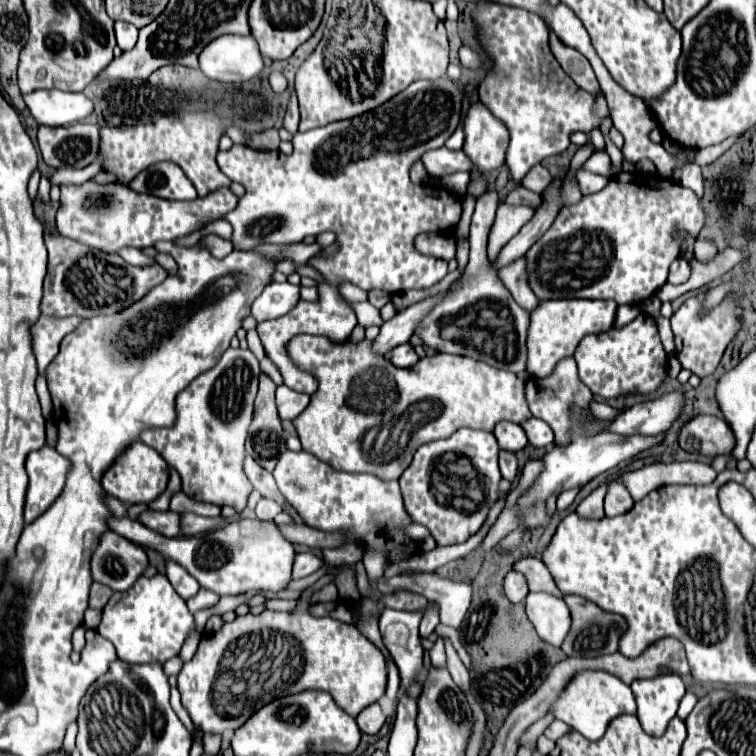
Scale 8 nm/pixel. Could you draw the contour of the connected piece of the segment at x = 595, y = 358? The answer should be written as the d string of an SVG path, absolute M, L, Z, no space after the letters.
M640 314L636 320L622 328L608 330L606 334L586 336L576 354L578 376L592 390L594 396L600 398L618 398L630 394L652 394L668 376L668 354L658 336L658 326L648 314Z

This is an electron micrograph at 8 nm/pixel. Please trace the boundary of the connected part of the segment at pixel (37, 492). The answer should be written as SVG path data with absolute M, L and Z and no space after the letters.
M42 446L40 450L28 454L26 470L30 476L30 484L24 508L26 524L34 522L40 514L44 514L60 496L66 484L70 464L72 462L68 458L64 458L50 446Z

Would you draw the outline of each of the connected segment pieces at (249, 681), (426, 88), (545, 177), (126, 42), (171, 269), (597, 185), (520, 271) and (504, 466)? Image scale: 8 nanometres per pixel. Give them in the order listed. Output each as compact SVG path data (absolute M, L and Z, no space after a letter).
M312 588L302 592L292 612L264 610L258 616L238 616L200 642L194 658L178 674L182 706L200 732L230 734L270 700L302 690L330 692L350 716L384 696L388 682L384 654L356 626L312 616L310 592Z
M438 78L432 82L416 80L404 92L396 94L382 106L372 112L360 114L350 120L340 120L326 124L322 128L308 130L304 134L294 134L292 144L294 152L284 156L282 152L258 152L248 146L232 146L226 152L218 152L220 170L232 180L246 188L246 194L238 200L238 206L226 214L226 220L232 224L234 234L232 242L236 250L250 250L258 244L296 244L302 242L304 236L334 232L338 250L330 256L320 252L310 258L308 266L316 268L324 280L316 284L318 300L306 302L300 300L288 314L272 320L260 322L258 334L266 356L278 366L284 384L296 392L312 394L316 390L316 380L298 370L288 354L286 344L296 334L318 334L328 336L332 342L342 342L350 338L352 328L358 324L352 306L342 298L340 286L344 282L352 282L354 286L368 290L384 290L384 292L406 292L406 290L426 290L438 284L448 274L448 262L442 259L428 258L416 252L414 238L422 232L446 232L454 228L462 214L462 204L453 194L443 188L443 196L435 195L429 186L415 185L410 180L408 172L414 160L420 160L426 150L440 148L452 136L456 126L460 124L460 106L464 98L464 84L454 82L450 78Z
M538 164L538 166L534 166L528 172L528 176L524 178L522 186L528 188L528 190L532 190L532 192L536 192L536 194L542 194L542 190L546 190L550 182L552 182L552 174L544 166Z
M116 22L114 30L116 30L116 40L118 40L120 50L132 50L136 46L136 40L138 40L136 26L132 26L128 22Z
M158 253L155 260L158 264L164 267L170 275L175 275L177 273L178 265L170 255Z
M584 170L576 172L576 180L578 180L582 194L600 192L600 188L604 188L610 182L610 178L606 178L606 176L596 176L596 174L590 174L590 172L584 172Z
M524 258L512 262L512 266L506 266L504 270L498 272L500 280L504 282L504 286L510 290L512 298L524 308L524 310L530 310L534 312L540 304L540 300L532 294L530 286L528 286L528 280L526 280L526 264L524 264Z
M506 450L500 452L500 472L502 472L502 478L506 478L508 482L514 482L514 478L518 476L518 460L512 452L506 452Z

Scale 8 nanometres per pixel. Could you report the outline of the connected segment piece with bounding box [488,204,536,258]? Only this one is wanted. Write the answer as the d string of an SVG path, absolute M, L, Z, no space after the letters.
M500 204L498 212L496 212L494 226L492 226L490 236L488 236L488 258L494 258L500 252L500 248L510 238L514 238L524 224L528 224L532 220L534 212L536 212L534 208Z

